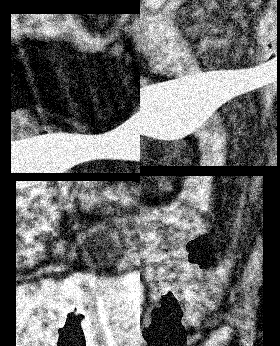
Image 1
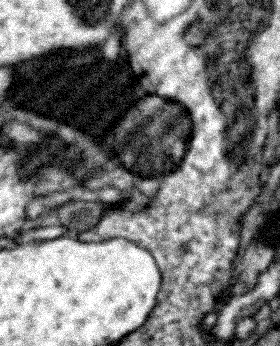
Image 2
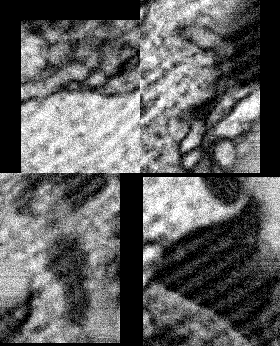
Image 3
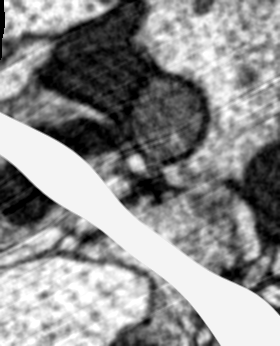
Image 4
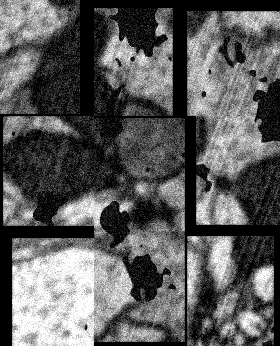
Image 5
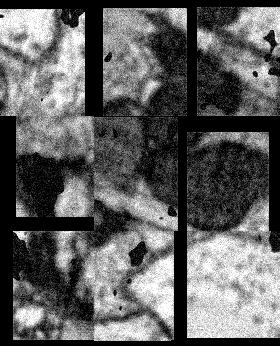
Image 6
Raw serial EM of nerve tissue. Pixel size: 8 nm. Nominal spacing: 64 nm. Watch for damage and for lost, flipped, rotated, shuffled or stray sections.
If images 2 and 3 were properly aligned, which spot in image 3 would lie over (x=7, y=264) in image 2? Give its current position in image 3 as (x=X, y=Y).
(x=35, y=112)

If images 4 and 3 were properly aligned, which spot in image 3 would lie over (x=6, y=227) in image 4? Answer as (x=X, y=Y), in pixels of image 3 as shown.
(x=49, y=49)

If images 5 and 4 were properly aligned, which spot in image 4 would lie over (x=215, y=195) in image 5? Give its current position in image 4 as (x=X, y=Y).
(x=218, y=187)

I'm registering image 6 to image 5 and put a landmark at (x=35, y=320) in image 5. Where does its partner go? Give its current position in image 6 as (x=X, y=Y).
(x=250, y=301)

